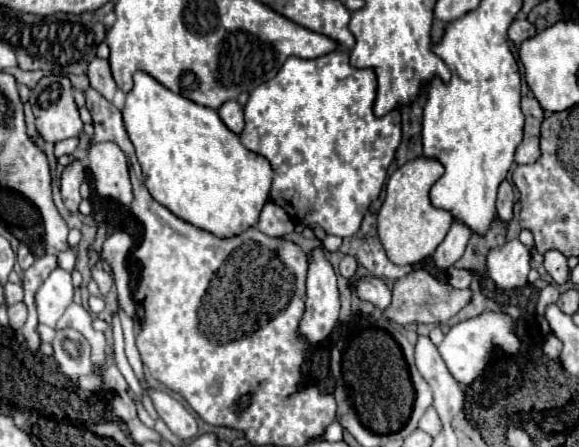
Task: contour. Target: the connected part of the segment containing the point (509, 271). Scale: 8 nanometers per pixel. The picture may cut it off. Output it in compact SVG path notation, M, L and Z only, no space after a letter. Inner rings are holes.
M510 240L486 256L486 270L496 288L514 290L526 286L530 272L530 252L520 240Z

